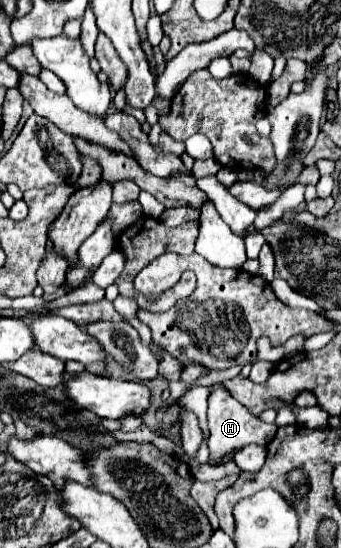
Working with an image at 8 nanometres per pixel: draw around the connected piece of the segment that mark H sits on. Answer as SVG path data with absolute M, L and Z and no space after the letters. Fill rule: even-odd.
M216 387L210 397L208 397L208 427L210 427L210 455L212 457L222 457L230 451L242 449L250 443L258 443L258 445L266 445L268 441L272 441L272 437L276 435L276 425L268 425L262 419L258 419L256 415L252 415L240 401L236 401L224 387Z

